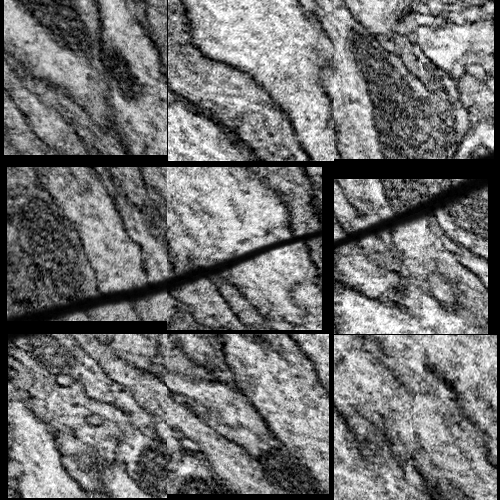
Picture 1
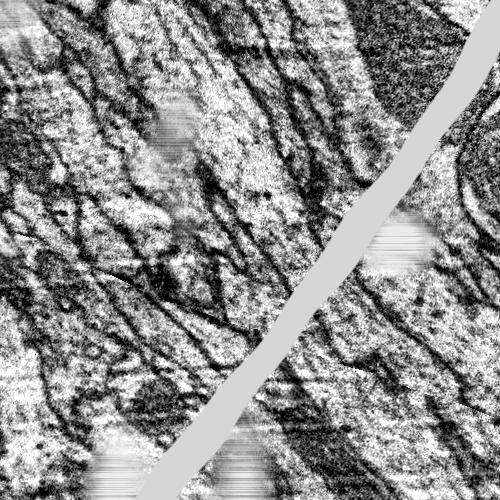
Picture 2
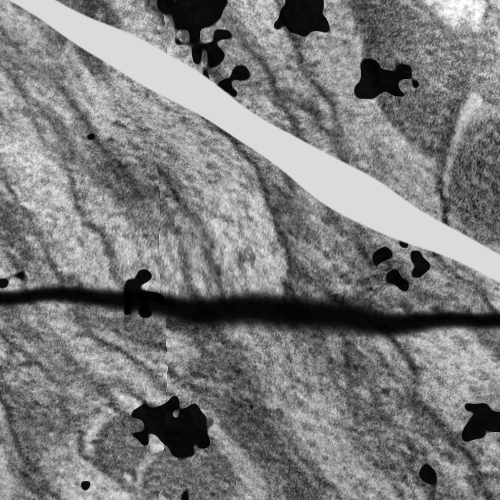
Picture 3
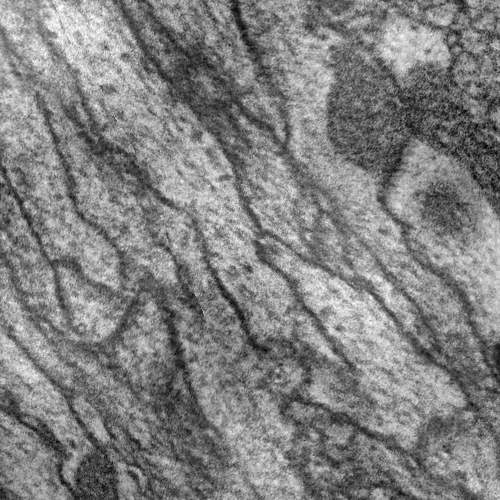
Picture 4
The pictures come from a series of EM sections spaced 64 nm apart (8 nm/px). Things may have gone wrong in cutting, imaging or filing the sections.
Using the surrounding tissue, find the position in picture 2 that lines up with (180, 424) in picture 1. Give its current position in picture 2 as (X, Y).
(197, 371)

